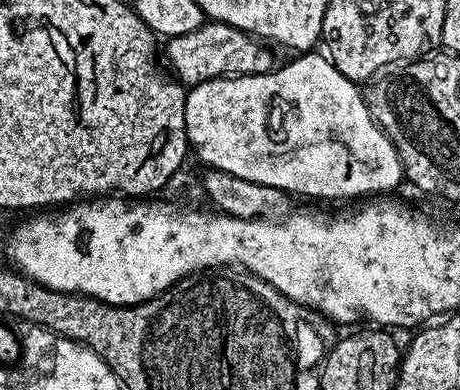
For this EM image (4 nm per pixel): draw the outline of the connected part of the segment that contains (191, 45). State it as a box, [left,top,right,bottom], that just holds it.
[163,20,275,86]

